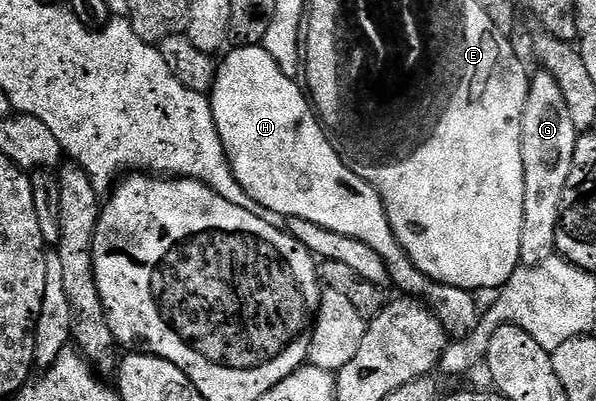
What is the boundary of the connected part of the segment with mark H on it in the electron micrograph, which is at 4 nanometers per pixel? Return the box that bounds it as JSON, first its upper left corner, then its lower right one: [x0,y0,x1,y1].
[209,45,481,339]

